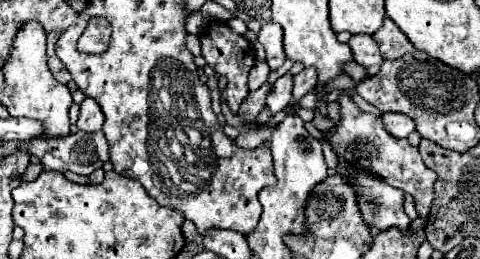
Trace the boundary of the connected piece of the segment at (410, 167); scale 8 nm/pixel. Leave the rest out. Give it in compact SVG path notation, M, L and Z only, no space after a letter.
M340 96L338 102L340 102L340 108L342 108L338 128L332 130L332 132L326 132L328 140L332 142L334 152L340 158L344 158L352 164L360 164L364 170L372 170L374 174L382 176L384 180L388 180L390 186L396 186L396 188L412 194L418 216L426 218L428 212L430 212L430 202L434 198L432 186L436 182L436 172L432 172L422 162L422 158L418 154L418 148L410 146L408 140L398 140L398 138L390 136L384 130L380 116L358 110L358 106L348 96Z

